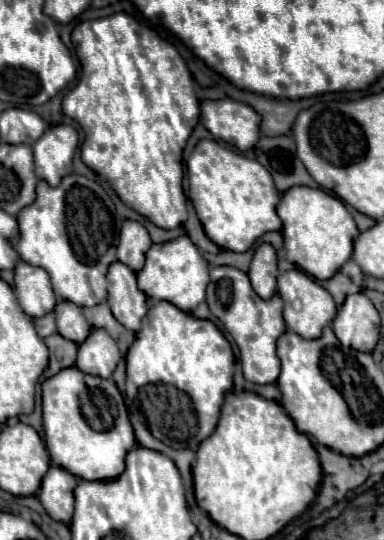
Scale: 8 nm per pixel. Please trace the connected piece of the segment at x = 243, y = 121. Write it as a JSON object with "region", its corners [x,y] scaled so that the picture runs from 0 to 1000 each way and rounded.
{"region":[[[607,183],[529,187],[523,228],[560,257],[586,261],[622,280],[659,276],[680,250],[680,213],[654,194]]]}

